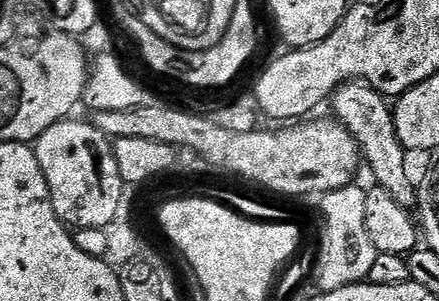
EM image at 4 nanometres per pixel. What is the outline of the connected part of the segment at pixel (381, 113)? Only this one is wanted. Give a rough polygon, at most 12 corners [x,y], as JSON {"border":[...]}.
{"border":[[346,82],[332,113],[353,133],[380,189],[413,208],[390,99]]}

